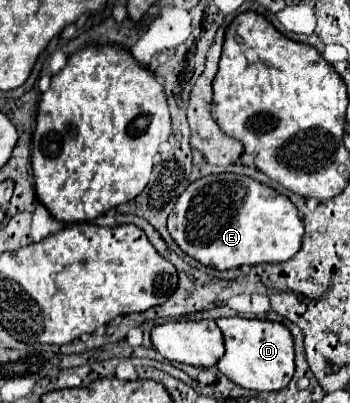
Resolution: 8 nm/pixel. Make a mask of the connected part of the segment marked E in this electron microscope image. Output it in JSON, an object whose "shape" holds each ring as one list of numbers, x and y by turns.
{"shape":[[214,174,214,176,204,176,204,178,196,180,196,182,192,182,192,184,180,194,180,198,176,200,176,204,174,204,174,208,172,208,170,216,168,216,168,232,170,232,170,236,174,238,174,242,176,242,190,258,194,258,194,260,198,260,200,264,204,264,204,266,208,266,208,268,214,268,214,270,230,270,230,268,240,268,240,266,244,266,244,264,254,266,254,264,262,264,262,262,286,262,286,260,290,260,290,258,300,250,300,242,302,242,302,236,304,236,304,222,302,222,302,218,298,216,296,206,294,206,282,192,278,192,278,190,274,190,274,188,270,188,270,186,266,186,266,184,250,178,250,176,242,176,242,174]]}

